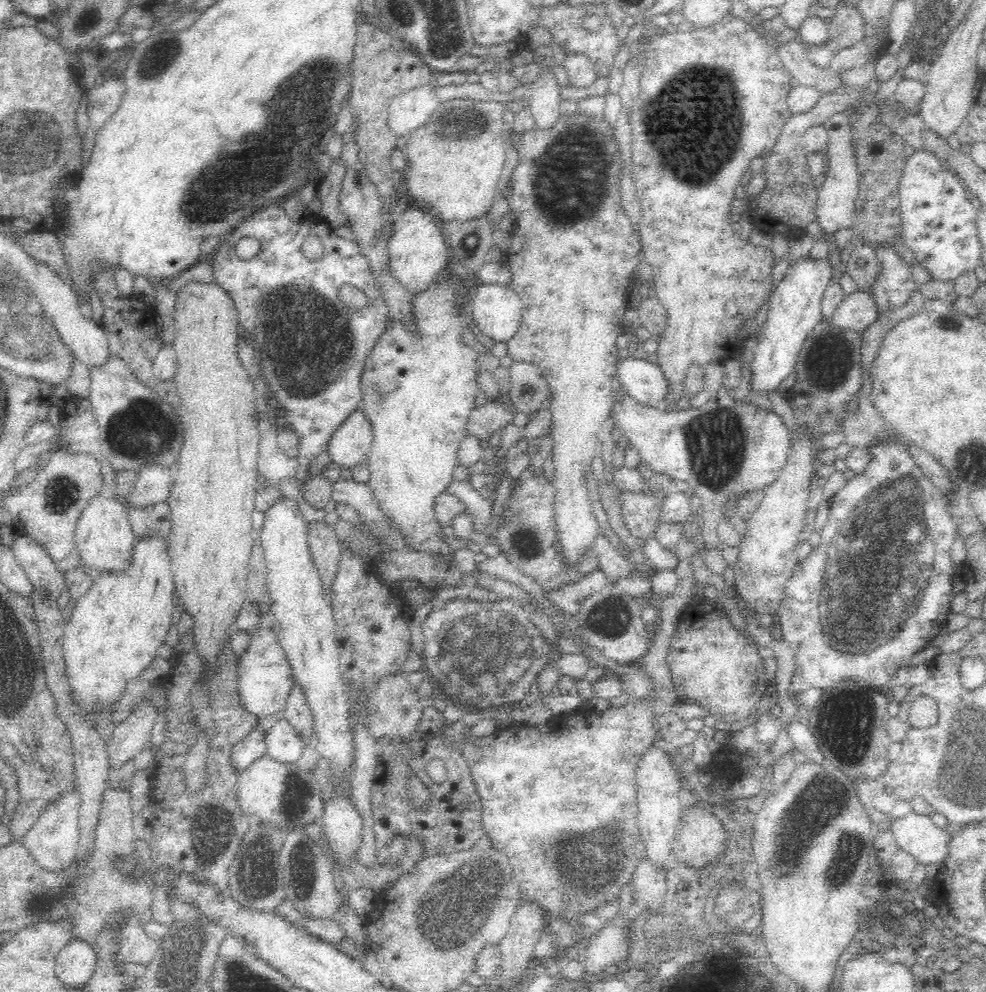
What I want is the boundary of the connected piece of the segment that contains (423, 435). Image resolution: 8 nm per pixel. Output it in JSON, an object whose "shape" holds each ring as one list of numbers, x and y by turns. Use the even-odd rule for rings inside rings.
{"shape":[[446,273,443,276,442,288,440,291,431,288,425,295,415,296,415,308,416,315,418,315,418,321,420,321,420,329,422,329,422,340,414,338,409,330,406,330,401,325,395,325,390,327,384,332,384,337,380,338,380,342,372,348,370,352,370,358,368,358,367,368,365,369,362,380,362,393,364,393,364,400,360,407,363,409,366,416,370,419,373,426,374,440,371,444,371,449,368,454,366,462,369,464,369,479,367,485,371,488,374,498,378,501,379,507,387,515,387,519,390,519,392,523,396,525,396,528,401,532,401,535,405,538,406,546,416,552,416,554,429,554,433,559,433,564,450,564,454,561,453,554,456,552,456,548,452,546,452,542,448,540,448,536,444,534,444,524,439,522,438,515,436,513,436,501,439,500,440,495,446,491,446,488,452,484,454,468,459,465,457,461,456,451,458,448,458,441,465,435,464,425,468,418,468,413,474,408,474,398,478,393,478,384,476,381,477,370,475,369,475,354,476,352,471,348,460,342,460,329,466,325,464,317,461,312,454,310,455,290,452,289,452,276]]}

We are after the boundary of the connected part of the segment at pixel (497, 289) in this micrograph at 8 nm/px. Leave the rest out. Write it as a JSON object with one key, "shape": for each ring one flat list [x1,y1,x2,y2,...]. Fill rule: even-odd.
{"shape":[[481,282,468,298,475,332,482,332,494,343,506,343,518,334,523,307,510,287]]}

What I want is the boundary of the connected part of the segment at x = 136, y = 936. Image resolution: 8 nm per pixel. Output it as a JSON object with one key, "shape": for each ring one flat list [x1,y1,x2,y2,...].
{"shape":[[130,920,124,934,120,959,126,963,136,962,134,964,136,967,142,964,148,966,148,962,151,962,156,955,159,945,160,942,148,937,143,926,135,924,135,920]]}

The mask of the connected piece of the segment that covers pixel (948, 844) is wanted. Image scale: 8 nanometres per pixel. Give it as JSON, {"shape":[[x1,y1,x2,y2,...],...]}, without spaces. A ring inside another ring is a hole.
{"shape":[[911,810,902,818,891,819,898,847,911,852,918,864,944,865,953,855,952,838,956,828,936,826,931,815]]}

